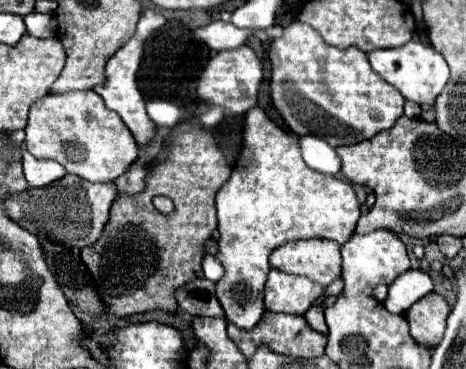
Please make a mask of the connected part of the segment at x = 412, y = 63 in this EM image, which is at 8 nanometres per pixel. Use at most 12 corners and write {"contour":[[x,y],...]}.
{"contour":[[407,42],[367,54],[405,100],[435,104],[449,66],[433,46]]}

